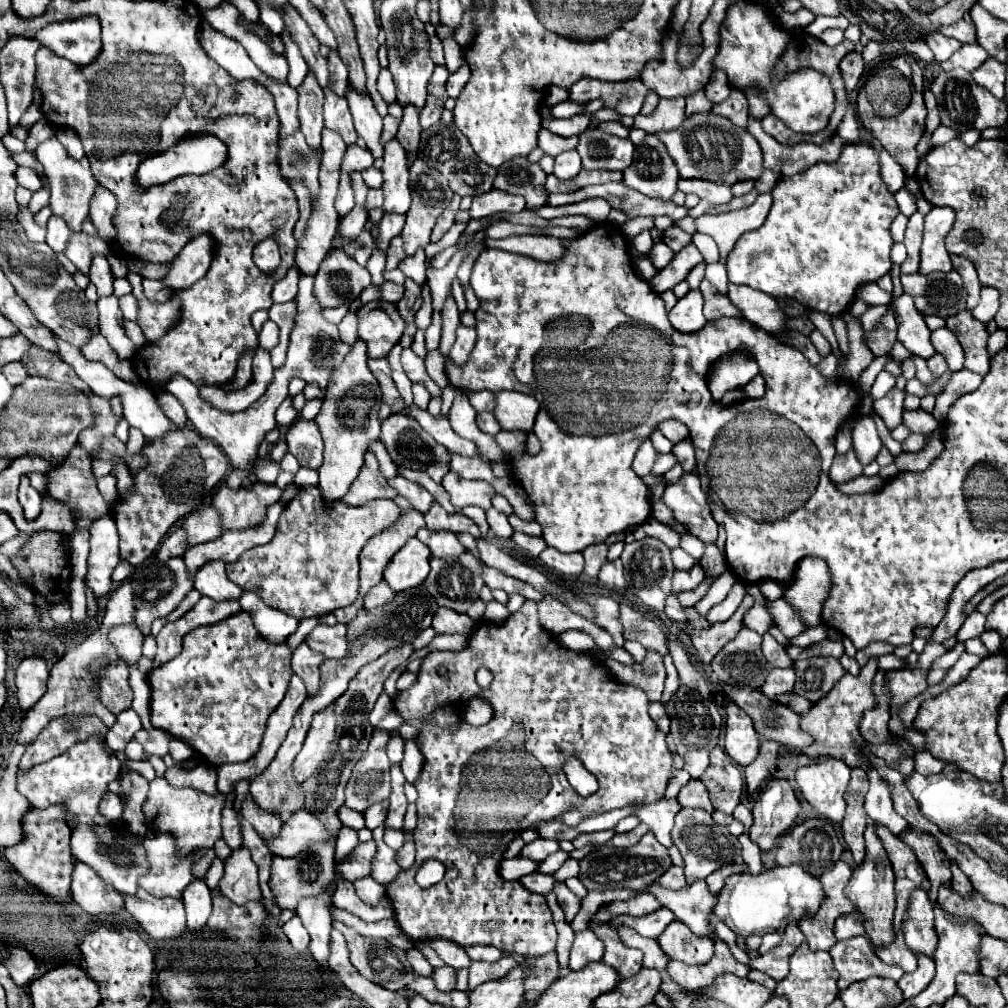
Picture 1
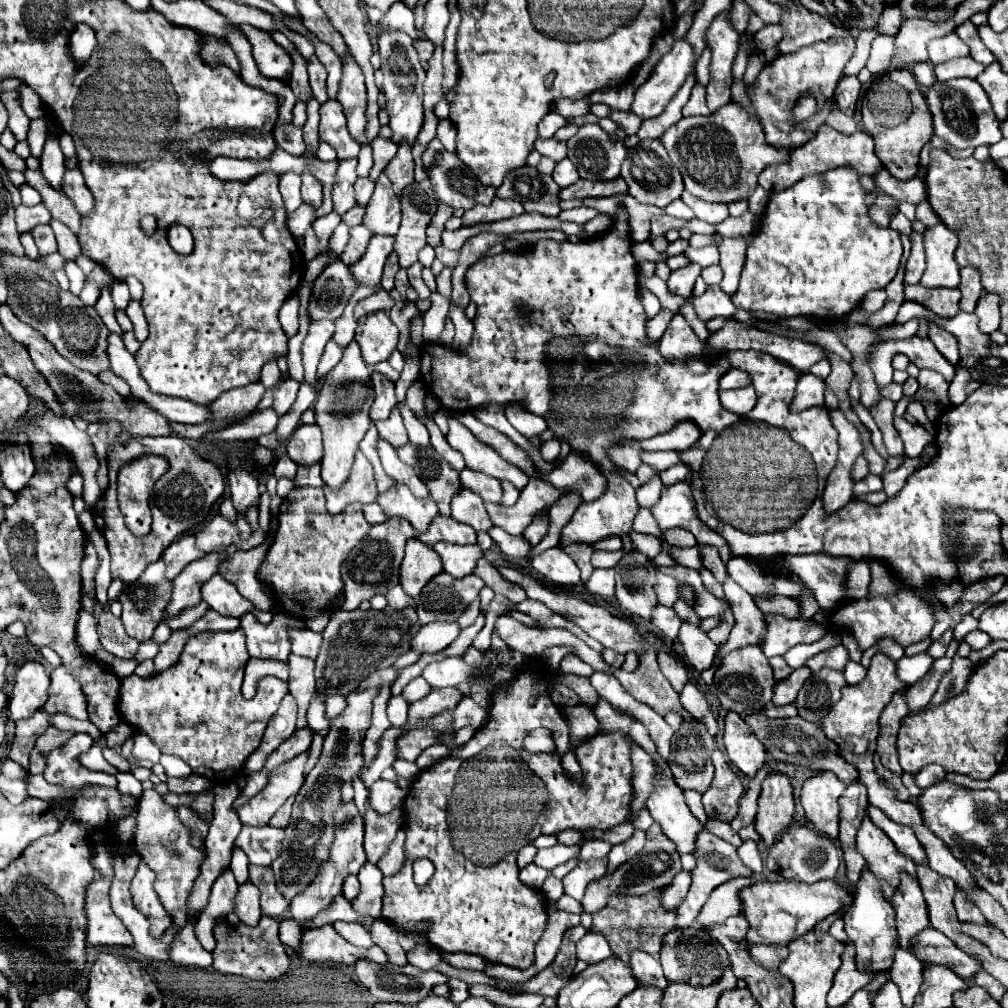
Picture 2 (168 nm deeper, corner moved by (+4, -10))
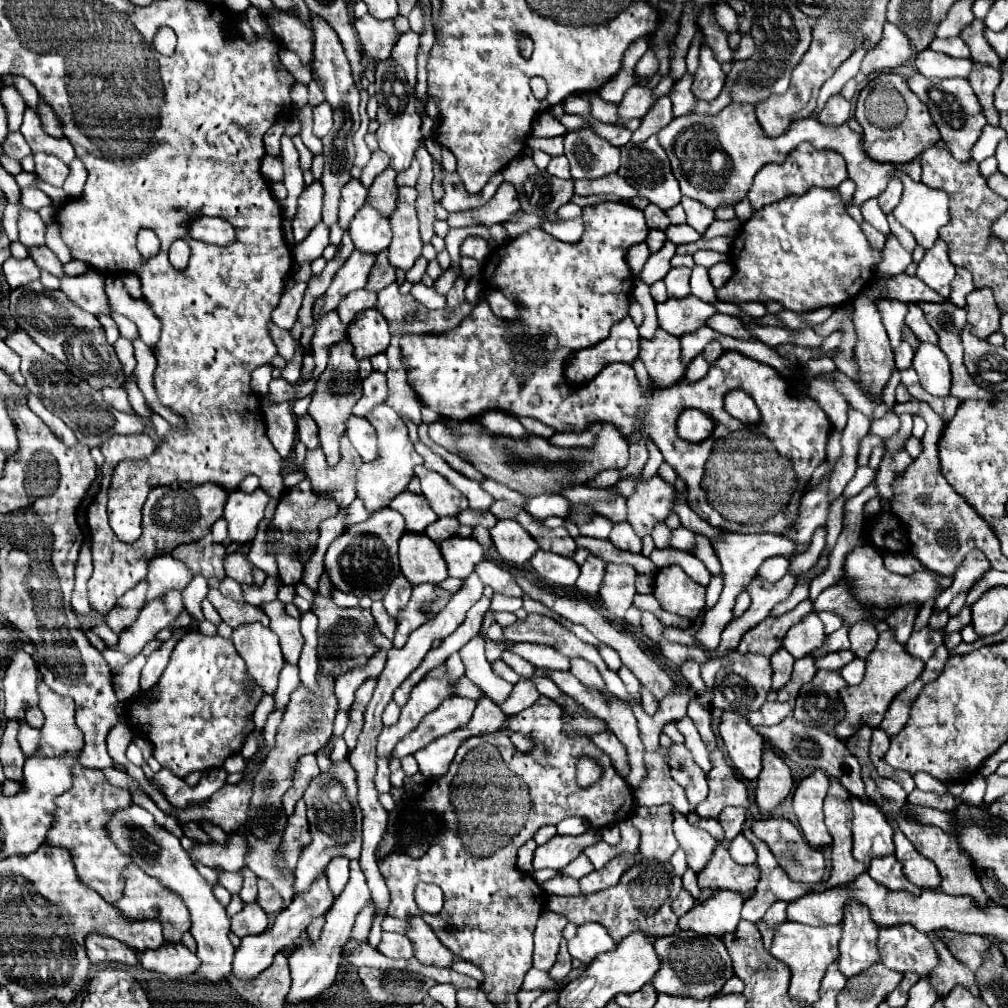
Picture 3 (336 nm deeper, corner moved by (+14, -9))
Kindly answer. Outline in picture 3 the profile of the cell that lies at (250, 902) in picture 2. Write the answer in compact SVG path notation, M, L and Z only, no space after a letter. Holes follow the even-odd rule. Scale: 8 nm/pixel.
M247 903L241 913L231 917L231 933L235 933L237 937L261 935L267 927L269 927L269 919L257 903Z

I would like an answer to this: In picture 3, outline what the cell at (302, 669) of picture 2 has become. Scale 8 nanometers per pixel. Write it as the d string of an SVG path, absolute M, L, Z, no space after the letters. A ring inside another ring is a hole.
M285 665L279 675L279 687L275 693L275 709L285 709L289 703L291 691L299 685L299 669L297 665Z

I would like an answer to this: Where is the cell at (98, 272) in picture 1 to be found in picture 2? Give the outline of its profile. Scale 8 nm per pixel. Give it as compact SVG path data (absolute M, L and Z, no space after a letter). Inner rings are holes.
M103 286L101 288L101 294L99 294L99 300L95 304L95 310L97 314L101 316L101 320L105 322L105 326L111 330L111 332L121 332L119 324L115 322L115 306L113 306L113 300L111 300L111 288L109 286Z

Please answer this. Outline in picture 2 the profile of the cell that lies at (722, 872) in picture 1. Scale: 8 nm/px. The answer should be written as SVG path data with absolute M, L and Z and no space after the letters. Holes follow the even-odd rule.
M733 878L727 884L721 884L715 888L701 908L697 916L699 926L711 926L717 922L723 922L727 916L737 916L739 914L739 888L745 888L747 884L753 884L751 878Z

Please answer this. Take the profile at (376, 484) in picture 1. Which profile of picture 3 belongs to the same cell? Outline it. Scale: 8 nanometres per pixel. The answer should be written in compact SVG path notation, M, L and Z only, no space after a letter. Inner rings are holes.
M347 435L341 437L341 461L335 467L329 467L325 457L321 455L321 447L307 451L305 457L305 473L311 481L315 493L329 491L331 497L337 501L339 509L345 509L355 499L355 475L357 467L361 467L361 457L357 455L355 447L349 443Z

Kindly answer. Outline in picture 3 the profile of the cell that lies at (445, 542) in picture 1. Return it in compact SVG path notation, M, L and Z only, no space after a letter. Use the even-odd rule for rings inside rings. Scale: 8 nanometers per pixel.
M453 537L439 543L441 553L449 565L449 575L467 579L475 565L483 559L483 547L471 537Z

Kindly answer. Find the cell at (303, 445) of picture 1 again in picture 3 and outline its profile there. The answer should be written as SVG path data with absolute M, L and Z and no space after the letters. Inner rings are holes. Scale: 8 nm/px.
M299 415L297 417L297 437L301 443L305 443L307 449L317 449L319 447L319 437L317 437L317 423L311 415Z

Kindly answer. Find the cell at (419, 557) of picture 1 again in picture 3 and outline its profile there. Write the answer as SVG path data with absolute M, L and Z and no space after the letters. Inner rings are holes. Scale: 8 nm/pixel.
M407 531L399 541L399 561L401 571L415 585L419 583L441 583L447 579L447 563L441 555L439 545L435 545L423 533Z

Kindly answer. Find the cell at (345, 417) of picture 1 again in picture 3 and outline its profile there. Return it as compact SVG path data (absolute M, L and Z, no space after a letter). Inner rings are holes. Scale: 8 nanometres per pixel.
M343 339L335 345L331 345L327 369L321 373L321 377L317 381L317 389L315 389L311 405L309 405L309 415L319 425L319 441L321 441L321 447L325 451L329 465L339 463L339 437L345 433L345 423L351 415L353 405L359 401L361 391L363 391L361 377L357 373L357 361L353 357L353 345L349 343L349 339Z

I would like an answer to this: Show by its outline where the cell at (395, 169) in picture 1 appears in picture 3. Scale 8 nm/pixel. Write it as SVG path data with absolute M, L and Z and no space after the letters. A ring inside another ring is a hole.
M363 205L363 209L355 215L349 235L353 239L353 245L361 253L377 255L385 251L391 243L391 231L389 231L389 221L381 219L373 207Z

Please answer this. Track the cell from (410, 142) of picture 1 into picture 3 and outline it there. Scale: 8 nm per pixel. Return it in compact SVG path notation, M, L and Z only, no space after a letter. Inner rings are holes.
M385 169L381 175L377 175L373 185L369 187L367 203L373 209L377 209L383 217L391 217L391 213L395 211L395 203L397 203L395 175L397 173L393 169Z

